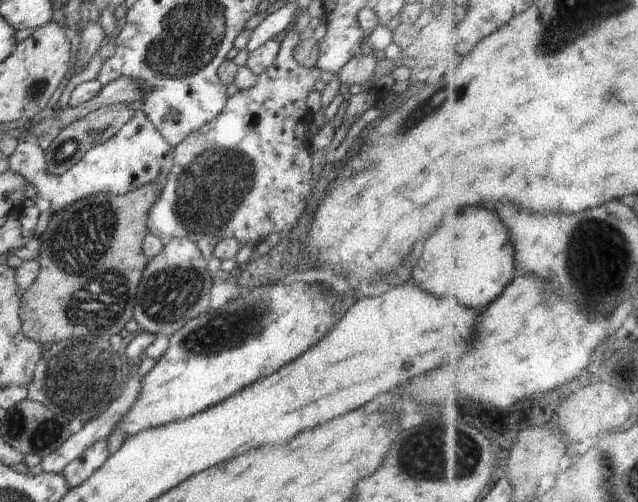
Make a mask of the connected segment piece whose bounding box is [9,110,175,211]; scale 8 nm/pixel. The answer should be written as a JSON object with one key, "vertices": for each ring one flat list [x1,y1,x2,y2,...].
{"vertices":[[142,110,135,111,132,118,112,138,88,149,78,162,74,163,60,176,48,174,45,151,38,145,36,140,18,142,15,151,9,158,9,163,10,170,20,173,28,183,36,188,38,198,48,200,48,202,54,205,56,211,61,211,65,206,93,194,110,193,113,195,125,195,146,185,154,185,162,190,171,166,174,164,174,149,175,147,170,146,162,138,162,135,154,128,154,125,148,120,146,113]]}

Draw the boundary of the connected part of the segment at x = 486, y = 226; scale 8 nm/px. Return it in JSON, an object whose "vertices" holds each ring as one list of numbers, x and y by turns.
{"vertices":[[468,206,460,212,460,218,450,214,448,220,442,220,436,232,432,232,412,276,420,288,430,294,460,298,464,304,474,308,490,306,516,278,516,246,510,238,510,230,500,216,482,206]]}

